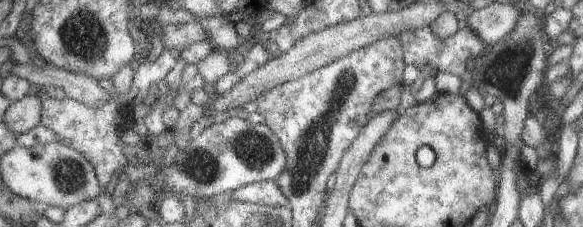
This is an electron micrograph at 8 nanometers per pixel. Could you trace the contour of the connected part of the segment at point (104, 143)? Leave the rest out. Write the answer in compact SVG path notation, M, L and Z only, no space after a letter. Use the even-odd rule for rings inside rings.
M123 64L117 70L117 74L113 76L114 90L109 92L109 98L101 108L83 104L82 100L71 97L65 97L61 100L46 97L43 103L42 125L51 129L59 141L82 152L83 156L86 156L91 164L94 164L95 172L97 172L103 188L110 188L117 174L127 166L123 132L131 130L136 119L133 118L133 106L121 106L121 98L125 94L129 94L135 74L136 70L133 70L131 64Z

